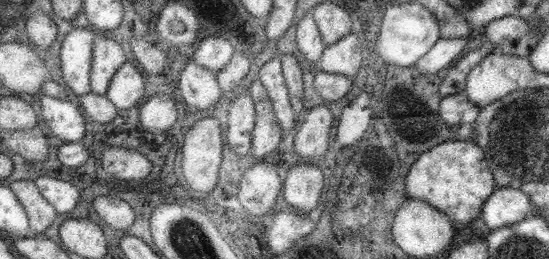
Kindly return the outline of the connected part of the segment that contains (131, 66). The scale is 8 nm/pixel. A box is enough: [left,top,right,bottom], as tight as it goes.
[105,59,144,109]

